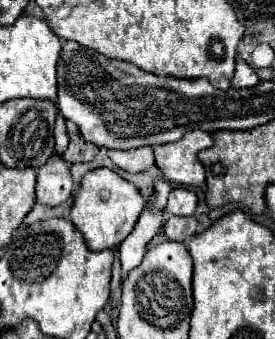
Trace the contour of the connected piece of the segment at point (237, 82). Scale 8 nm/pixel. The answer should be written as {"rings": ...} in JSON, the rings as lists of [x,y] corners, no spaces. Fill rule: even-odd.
{"rings":[[[239,60],[235,66],[235,76],[231,80],[233,88],[253,88],[259,82],[259,76],[255,74],[253,68],[249,68],[247,62]]]}

